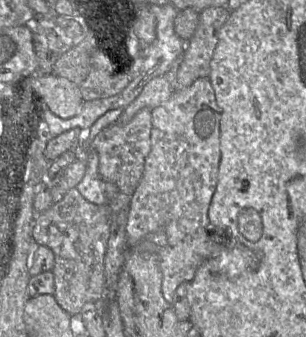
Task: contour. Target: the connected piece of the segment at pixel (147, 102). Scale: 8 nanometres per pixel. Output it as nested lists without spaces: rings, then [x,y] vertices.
[[[158,76],[145,84],[137,98],[122,112],[116,123],[127,124],[144,108],[150,110],[161,106],[172,96],[174,90],[164,76]]]

